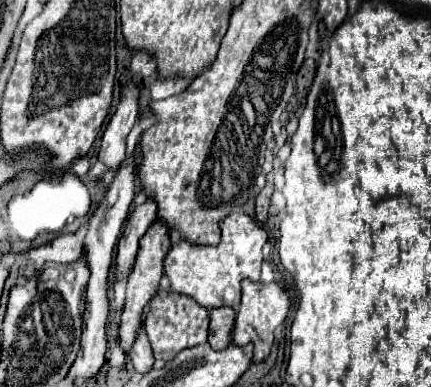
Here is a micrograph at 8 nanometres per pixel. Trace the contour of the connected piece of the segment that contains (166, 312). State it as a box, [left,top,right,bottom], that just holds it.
[144,291,208,361]

